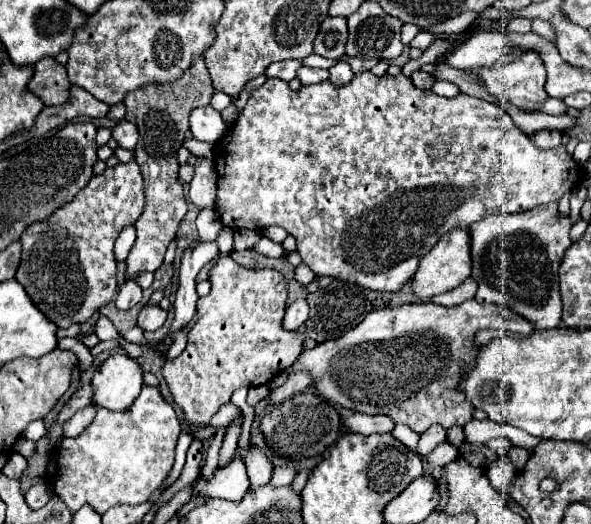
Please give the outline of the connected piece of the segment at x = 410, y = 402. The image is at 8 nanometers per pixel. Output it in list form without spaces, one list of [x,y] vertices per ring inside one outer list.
[[[475,299],[465,301],[459,307],[441,307],[435,303],[415,303],[415,305],[401,305],[395,309],[377,309],[371,311],[355,329],[347,331],[343,337],[335,341],[323,341],[313,349],[305,349],[295,367],[283,371],[287,375],[297,371],[307,371],[317,387],[319,395],[325,397],[333,405],[347,407],[351,411],[359,411],[365,415],[389,415],[395,423],[409,425],[417,433],[425,433],[431,425],[441,425],[443,429],[451,429],[455,425],[465,427],[473,419],[473,407],[465,401],[463,393],[453,391],[463,375],[461,361],[473,363],[471,345],[473,335],[479,329],[501,329],[519,335],[531,335],[535,325],[529,323],[525,317],[517,315],[513,309],[505,305],[481,305]]]

